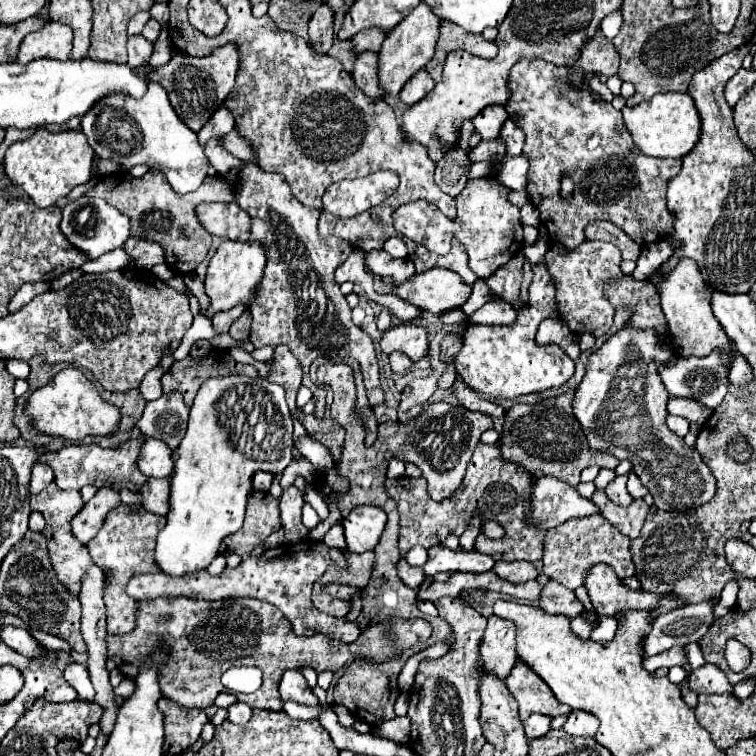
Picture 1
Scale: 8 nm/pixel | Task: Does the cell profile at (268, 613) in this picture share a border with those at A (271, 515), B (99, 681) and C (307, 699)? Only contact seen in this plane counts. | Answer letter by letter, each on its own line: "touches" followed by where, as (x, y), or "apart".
A: apart
B: touches (106, 646)
C: touches (280, 679)

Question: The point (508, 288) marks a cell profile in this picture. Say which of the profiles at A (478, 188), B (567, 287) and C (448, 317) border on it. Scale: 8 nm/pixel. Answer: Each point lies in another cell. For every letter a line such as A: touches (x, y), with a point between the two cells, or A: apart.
A: touches (503, 264)
B: apart
C: apart

